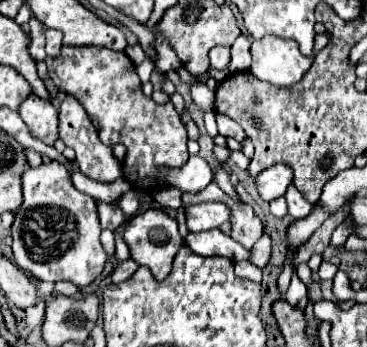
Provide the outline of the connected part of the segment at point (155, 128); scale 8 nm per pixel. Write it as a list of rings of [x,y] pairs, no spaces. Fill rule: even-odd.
[[[62,46],[62,54],[46,58],[46,64],[56,88],[74,96],[84,106],[100,140],[108,146],[124,144],[128,148],[122,170],[130,184],[136,182],[134,188],[150,190],[150,186],[158,186],[158,182],[152,182],[156,166],[182,166],[188,160],[186,128],[174,106],[170,102],[156,104],[142,94],[136,68],[124,52],[94,46]]]

